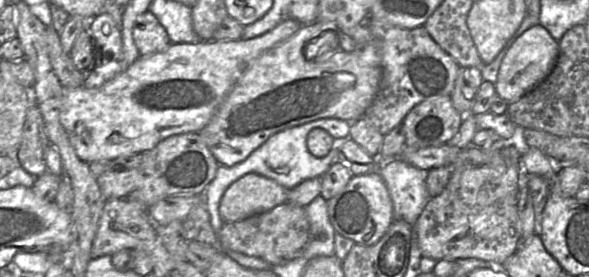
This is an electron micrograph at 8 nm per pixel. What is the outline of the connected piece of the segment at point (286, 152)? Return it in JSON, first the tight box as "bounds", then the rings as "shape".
{"bounds":[202,118,350,234],"shape":[[[336,118],[311,121],[272,135],[240,163],[233,166],[219,165],[215,178],[207,186],[202,195],[202,203],[209,212],[210,223],[214,231],[218,234],[224,223],[219,214],[219,205],[224,192],[233,182],[248,173],[256,173],[273,179],[281,186],[291,190],[305,180],[322,177],[333,164],[333,156],[325,155],[321,158],[313,156],[307,147],[307,136],[309,132],[315,128],[322,128],[334,139],[346,139],[349,137],[350,127],[350,122]]]}

